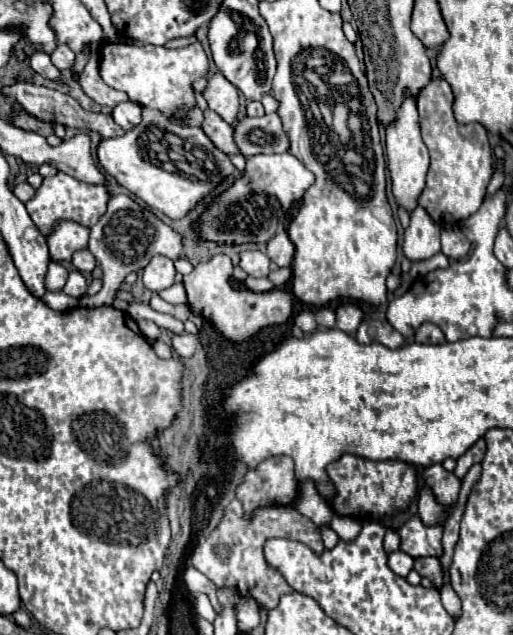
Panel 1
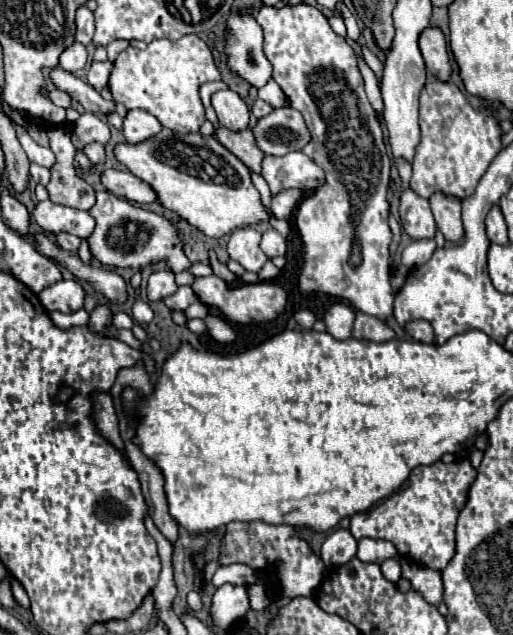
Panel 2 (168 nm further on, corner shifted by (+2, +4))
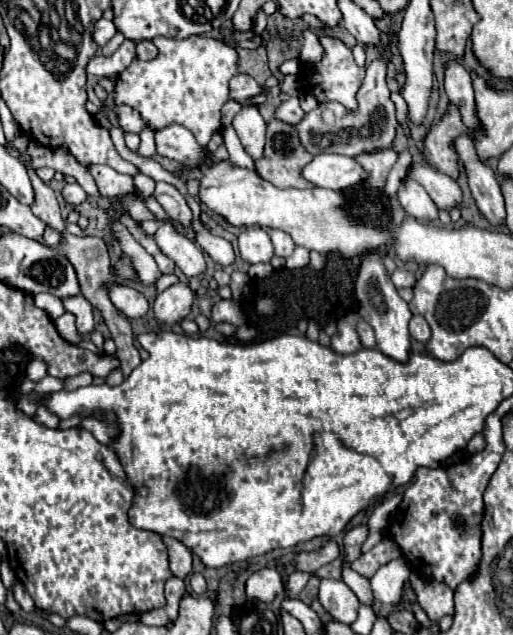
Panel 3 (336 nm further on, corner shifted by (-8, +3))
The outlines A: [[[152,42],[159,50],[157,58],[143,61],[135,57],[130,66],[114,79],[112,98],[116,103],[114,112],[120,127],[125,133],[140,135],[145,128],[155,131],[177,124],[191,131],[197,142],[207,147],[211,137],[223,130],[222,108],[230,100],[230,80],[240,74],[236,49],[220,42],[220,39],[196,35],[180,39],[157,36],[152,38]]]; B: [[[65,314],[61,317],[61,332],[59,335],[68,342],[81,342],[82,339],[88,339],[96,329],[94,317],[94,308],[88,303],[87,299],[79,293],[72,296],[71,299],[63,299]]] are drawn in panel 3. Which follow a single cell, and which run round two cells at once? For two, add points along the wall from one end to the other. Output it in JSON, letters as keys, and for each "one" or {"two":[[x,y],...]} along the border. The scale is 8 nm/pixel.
{"A":{"two":[[116,105],[125,104],[132,107],[150,127]]},"B":{"two":[[66,311],[70,311],[75,317],[75,330],[82,338]]}}

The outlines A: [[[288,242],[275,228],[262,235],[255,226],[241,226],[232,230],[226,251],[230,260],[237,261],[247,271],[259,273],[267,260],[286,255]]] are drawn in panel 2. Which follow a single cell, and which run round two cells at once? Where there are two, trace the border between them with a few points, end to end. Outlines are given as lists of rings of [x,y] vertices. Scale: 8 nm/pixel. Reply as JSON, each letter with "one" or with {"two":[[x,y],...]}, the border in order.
{"A":{"two":[[262,235],[259,247],[268,259]]}}

